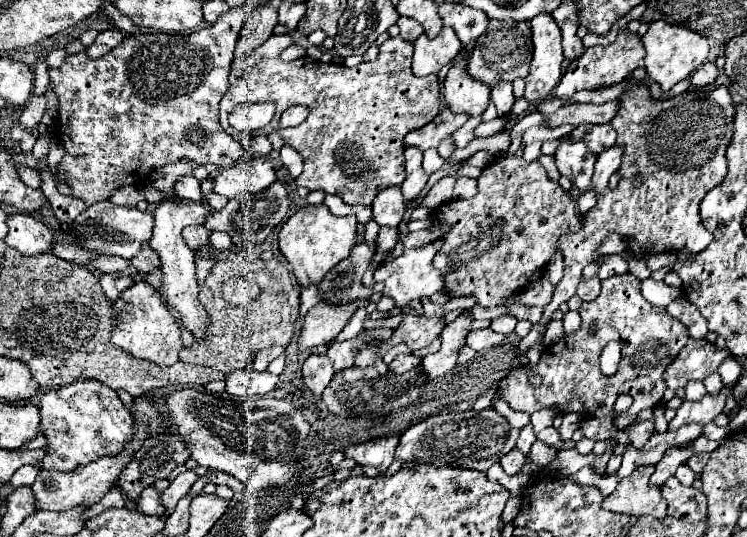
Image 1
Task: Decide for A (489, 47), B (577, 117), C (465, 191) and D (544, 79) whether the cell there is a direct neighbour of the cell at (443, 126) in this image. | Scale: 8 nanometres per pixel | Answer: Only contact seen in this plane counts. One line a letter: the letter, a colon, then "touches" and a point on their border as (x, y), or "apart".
A: apart
B: apart
C: apart
D: apart

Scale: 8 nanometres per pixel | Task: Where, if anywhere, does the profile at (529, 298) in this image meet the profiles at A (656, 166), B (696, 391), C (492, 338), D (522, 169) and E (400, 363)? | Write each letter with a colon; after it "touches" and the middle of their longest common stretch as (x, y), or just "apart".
A: touches (552, 296)
B: apart
C: apart
D: touches (533, 283)
E: apart

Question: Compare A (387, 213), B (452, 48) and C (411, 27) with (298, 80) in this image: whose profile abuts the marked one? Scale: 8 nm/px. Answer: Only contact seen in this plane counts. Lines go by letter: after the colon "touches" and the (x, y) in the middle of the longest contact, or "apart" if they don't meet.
A: touches (382, 190)
B: touches (411, 65)
C: touches (404, 39)

